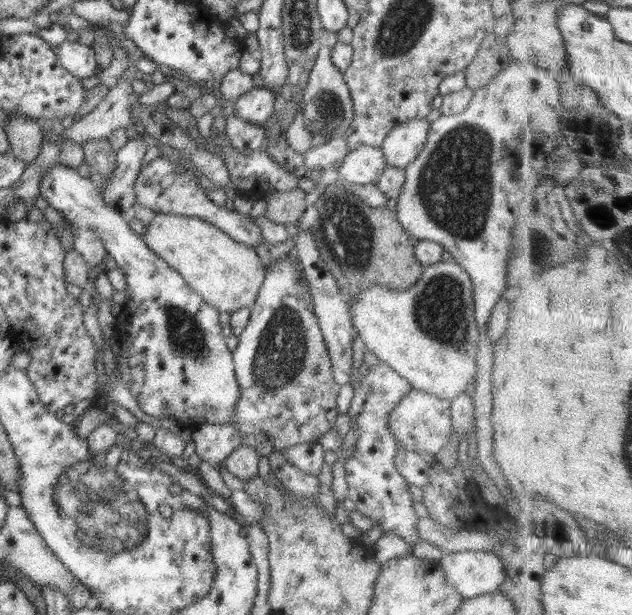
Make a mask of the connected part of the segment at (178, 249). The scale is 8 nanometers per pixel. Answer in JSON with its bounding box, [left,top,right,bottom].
[143,214,265,312]

